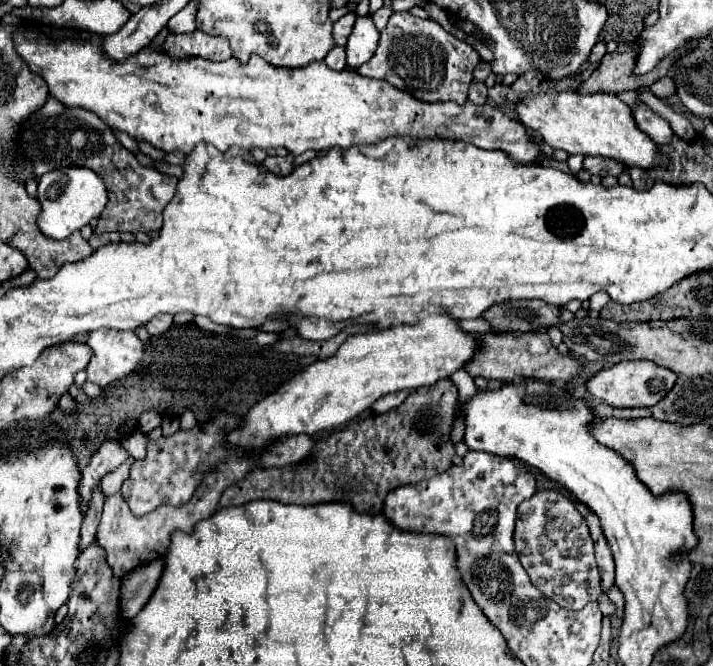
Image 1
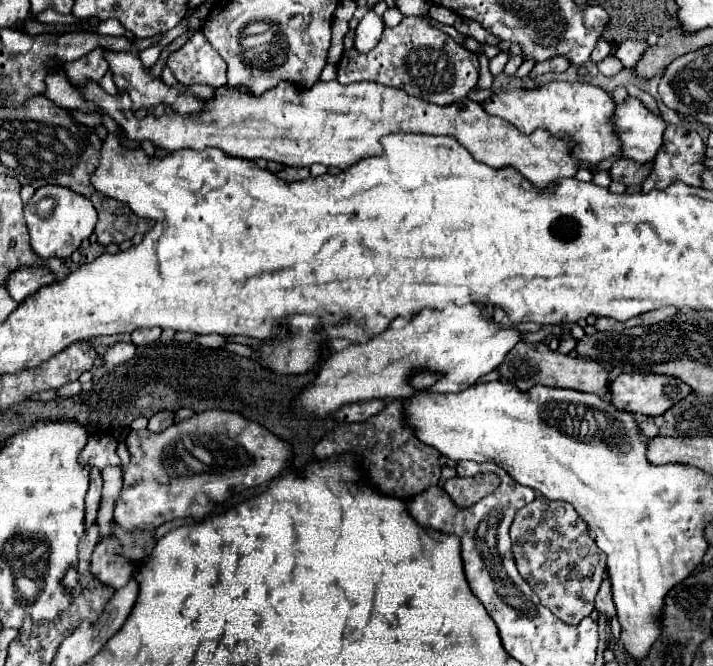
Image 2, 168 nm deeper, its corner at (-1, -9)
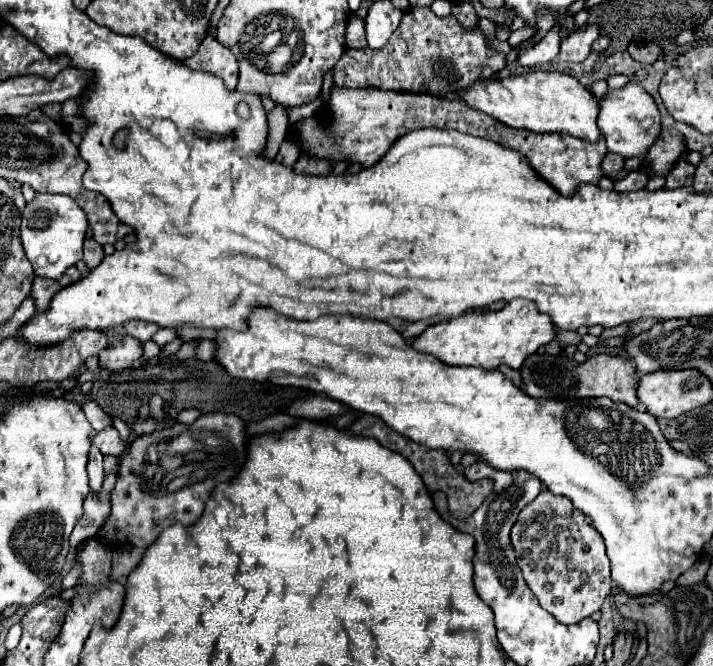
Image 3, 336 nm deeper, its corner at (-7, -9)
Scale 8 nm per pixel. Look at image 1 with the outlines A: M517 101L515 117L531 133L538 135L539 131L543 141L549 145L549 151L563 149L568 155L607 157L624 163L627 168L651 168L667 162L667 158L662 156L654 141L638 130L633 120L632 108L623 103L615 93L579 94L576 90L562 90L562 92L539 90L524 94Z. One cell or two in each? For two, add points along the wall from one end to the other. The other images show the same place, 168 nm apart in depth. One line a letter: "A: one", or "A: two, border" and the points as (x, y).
A: one

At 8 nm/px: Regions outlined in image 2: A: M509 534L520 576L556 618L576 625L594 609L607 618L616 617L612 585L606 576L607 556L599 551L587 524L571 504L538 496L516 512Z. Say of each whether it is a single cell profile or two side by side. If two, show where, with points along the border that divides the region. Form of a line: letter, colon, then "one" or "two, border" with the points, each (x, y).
A: two, border (606, 576), (601, 581), (594, 597), (595, 608)

